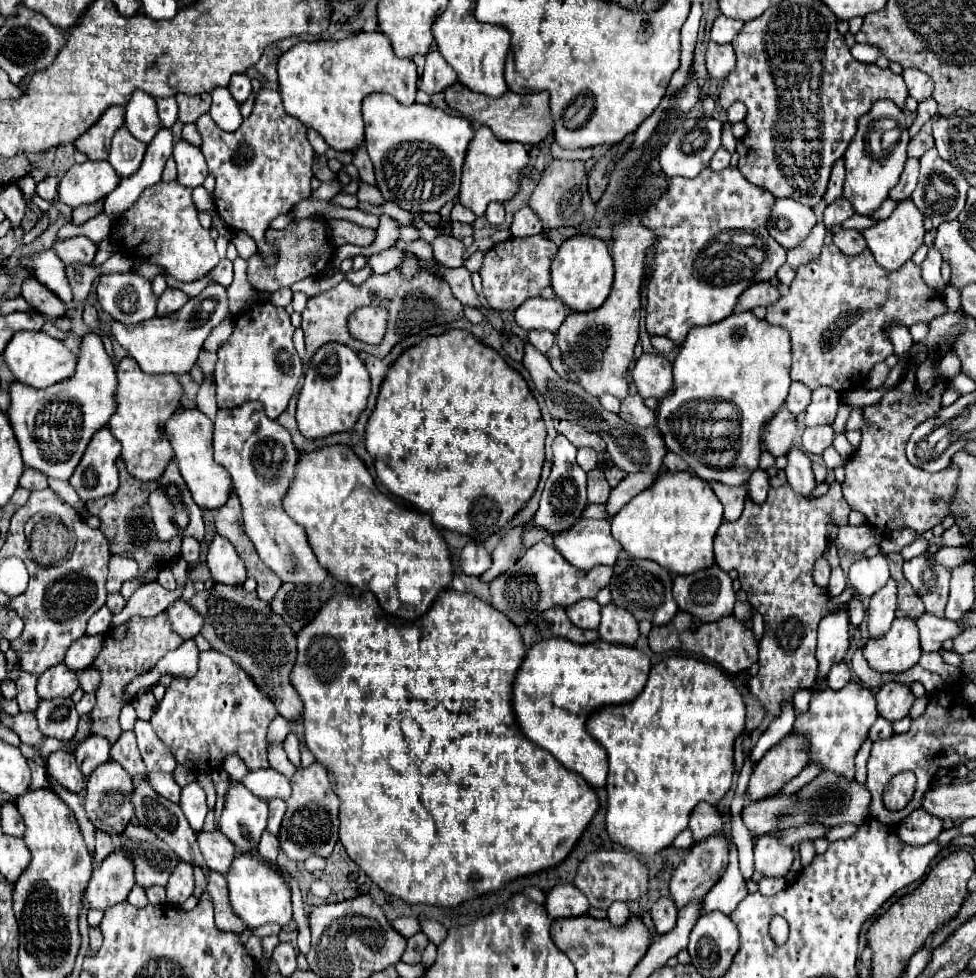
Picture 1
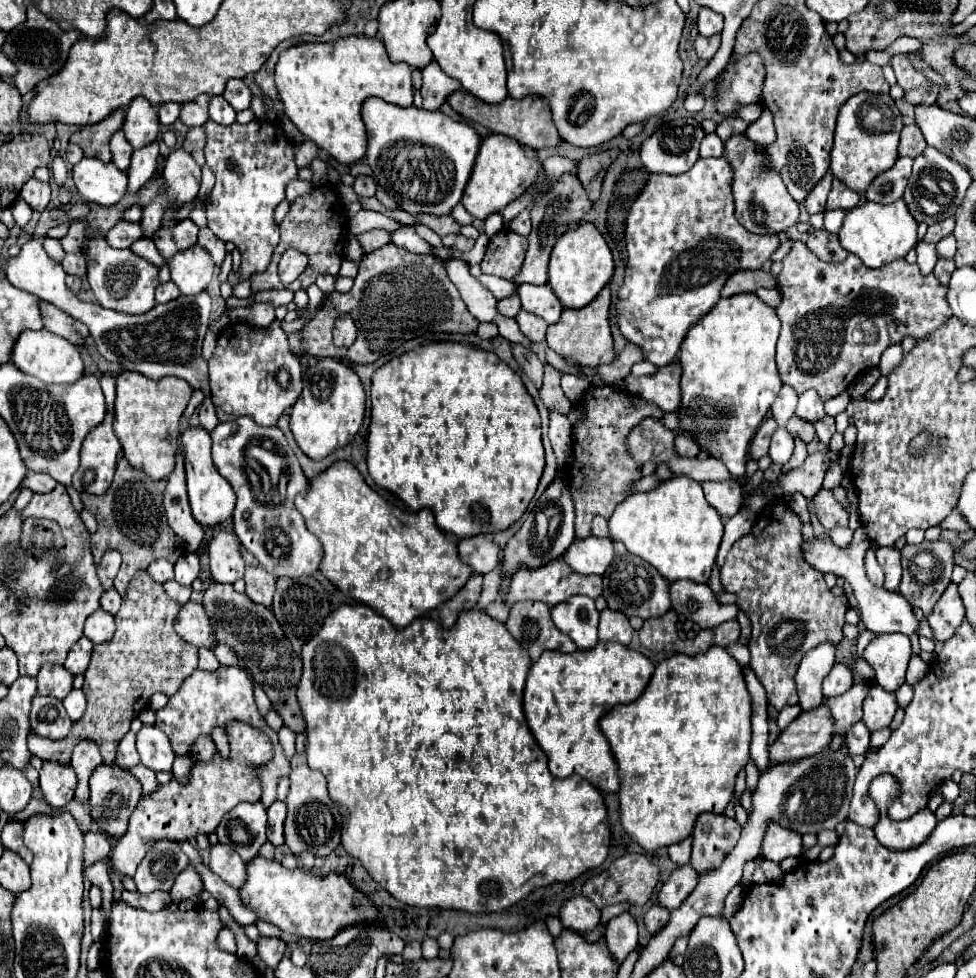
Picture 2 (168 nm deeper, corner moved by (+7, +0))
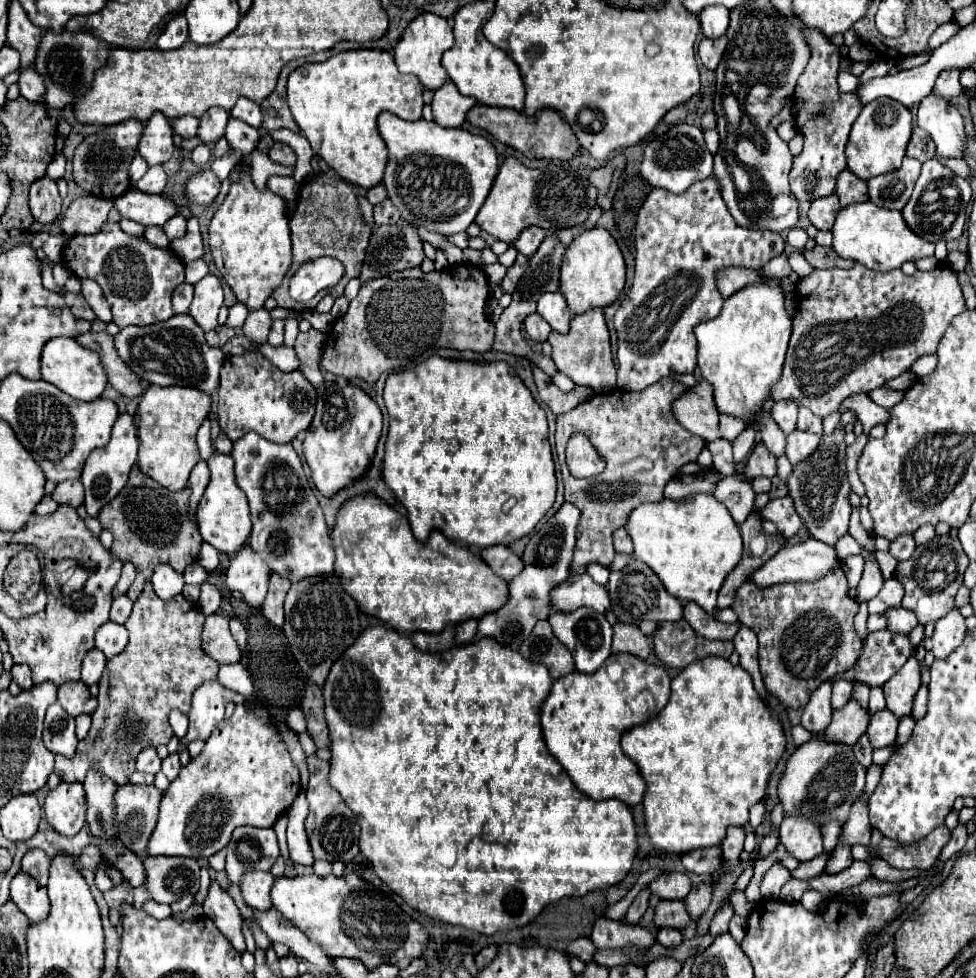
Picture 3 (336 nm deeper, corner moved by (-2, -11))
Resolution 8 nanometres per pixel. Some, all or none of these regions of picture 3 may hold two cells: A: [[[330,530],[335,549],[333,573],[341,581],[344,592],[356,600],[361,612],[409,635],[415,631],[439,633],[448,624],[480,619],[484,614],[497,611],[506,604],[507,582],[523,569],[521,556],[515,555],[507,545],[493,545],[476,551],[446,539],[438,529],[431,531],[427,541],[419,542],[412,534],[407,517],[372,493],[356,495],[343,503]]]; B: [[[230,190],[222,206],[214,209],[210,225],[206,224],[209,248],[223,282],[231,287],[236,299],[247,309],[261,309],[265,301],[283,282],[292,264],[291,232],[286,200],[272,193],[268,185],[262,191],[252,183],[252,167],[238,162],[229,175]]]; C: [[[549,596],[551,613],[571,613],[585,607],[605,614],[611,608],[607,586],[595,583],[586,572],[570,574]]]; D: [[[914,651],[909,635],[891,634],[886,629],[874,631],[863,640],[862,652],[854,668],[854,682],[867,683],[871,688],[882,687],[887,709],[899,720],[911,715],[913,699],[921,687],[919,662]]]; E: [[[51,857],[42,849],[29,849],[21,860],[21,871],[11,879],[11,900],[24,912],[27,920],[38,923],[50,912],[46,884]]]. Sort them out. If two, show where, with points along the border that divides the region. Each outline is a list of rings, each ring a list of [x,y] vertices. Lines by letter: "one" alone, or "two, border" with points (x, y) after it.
A: two, border (478, 551), (477, 553), (481, 560), (495, 574), (507, 581)
B: one
C: one
D: two, border (913, 654), (883, 683), (882, 687)
E: two, border (21, 871), (29, 874), (44, 888)

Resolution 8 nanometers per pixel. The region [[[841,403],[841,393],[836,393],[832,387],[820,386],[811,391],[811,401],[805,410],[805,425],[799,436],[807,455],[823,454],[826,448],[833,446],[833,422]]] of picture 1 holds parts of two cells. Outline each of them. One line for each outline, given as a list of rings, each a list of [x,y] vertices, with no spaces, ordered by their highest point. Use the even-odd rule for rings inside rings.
[[[820,386],[811,391],[811,401],[805,410],[804,428],[833,424],[841,403],[841,393],[836,393],[832,387]]]
[[[833,424],[818,426],[816,428],[802,428],[800,440],[802,449],[807,455],[823,454],[826,448],[833,446],[835,428]]]

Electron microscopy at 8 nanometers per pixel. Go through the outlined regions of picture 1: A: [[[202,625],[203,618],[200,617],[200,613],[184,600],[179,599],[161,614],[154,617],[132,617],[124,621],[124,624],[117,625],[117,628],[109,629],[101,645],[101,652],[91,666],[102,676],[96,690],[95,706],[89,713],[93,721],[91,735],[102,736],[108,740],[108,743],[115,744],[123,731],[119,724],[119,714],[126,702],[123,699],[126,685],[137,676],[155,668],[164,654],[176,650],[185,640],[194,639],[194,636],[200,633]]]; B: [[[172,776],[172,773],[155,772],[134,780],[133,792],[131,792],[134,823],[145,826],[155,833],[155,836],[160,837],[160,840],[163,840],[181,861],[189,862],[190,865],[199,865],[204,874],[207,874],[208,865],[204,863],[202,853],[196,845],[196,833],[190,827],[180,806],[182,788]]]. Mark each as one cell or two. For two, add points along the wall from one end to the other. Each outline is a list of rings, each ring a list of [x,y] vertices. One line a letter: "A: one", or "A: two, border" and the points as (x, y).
A: two, border (162, 613), (165, 615), (169, 626), (184, 641)
B: two, border (146, 775), (149, 784), (154, 789), (169, 801), (179, 803)

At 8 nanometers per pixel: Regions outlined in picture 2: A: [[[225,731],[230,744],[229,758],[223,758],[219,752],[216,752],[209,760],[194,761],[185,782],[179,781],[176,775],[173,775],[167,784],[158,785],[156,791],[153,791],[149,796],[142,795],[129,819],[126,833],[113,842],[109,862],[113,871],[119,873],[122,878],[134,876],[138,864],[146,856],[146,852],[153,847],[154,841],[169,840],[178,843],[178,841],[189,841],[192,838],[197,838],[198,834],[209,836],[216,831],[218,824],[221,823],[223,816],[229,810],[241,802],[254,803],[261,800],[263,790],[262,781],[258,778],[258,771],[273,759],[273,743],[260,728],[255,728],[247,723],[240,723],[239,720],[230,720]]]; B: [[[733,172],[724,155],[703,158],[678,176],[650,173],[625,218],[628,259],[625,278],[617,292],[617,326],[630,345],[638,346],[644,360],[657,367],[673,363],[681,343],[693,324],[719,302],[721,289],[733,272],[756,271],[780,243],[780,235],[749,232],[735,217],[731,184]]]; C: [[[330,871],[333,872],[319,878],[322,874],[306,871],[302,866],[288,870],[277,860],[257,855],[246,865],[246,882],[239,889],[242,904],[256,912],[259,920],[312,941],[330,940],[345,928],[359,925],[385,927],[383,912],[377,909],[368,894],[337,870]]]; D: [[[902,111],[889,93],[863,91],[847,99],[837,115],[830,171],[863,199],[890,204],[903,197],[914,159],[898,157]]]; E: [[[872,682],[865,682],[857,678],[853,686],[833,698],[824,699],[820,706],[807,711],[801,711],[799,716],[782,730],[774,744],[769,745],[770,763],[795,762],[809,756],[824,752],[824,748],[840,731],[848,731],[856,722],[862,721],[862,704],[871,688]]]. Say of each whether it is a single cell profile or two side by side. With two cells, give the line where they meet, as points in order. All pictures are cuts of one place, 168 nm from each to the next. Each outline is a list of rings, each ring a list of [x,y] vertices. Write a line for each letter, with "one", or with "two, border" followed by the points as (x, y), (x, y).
A: one
B: one
C: one
D: two, border (898, 157), (891, 167), (882, 171), (872, 180), (864, 191), (863, 196)
E: two, border (824, 703), (833, 719), (834, 736)

